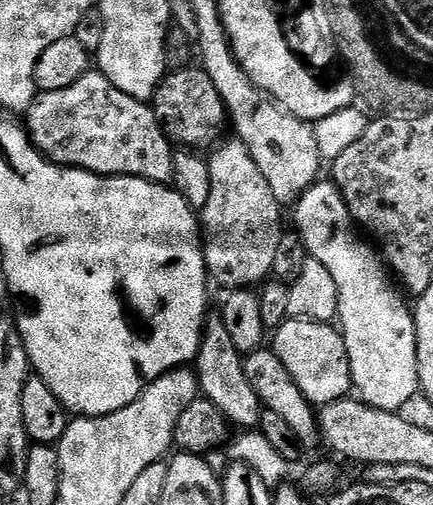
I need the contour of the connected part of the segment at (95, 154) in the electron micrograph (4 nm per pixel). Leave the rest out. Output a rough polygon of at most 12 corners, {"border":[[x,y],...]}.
{"border":[[99,69],[41,91],[28,140],[59,167],[171,184],[174,144]]}

